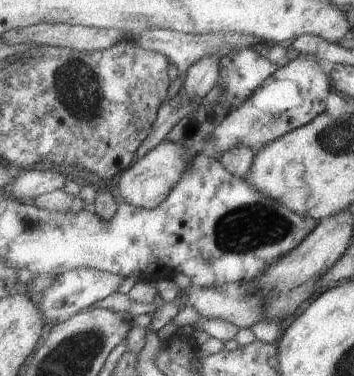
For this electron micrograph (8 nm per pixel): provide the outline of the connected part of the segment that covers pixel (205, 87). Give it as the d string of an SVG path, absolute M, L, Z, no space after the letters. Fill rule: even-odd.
M204 57L189 69L183 82L183 90L192 103L200 103L217 86L220 57Z

